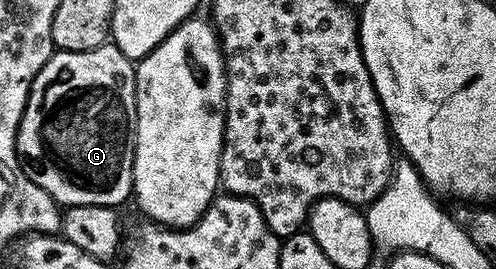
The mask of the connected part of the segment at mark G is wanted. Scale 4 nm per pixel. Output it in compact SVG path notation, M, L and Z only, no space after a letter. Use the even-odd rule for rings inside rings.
M115 43L103 44L100 48L85 52L53 51L52 57L42 66L42 70L34 78L32 89L28 91L28 101L20 119L20 129L16 131L16 155L20 164L35 184L42 186L46 194L56 199L57 204L67 207L100 206L111 208L119 206L124 199L132 196L132 167L134 166L134 150L136 149L136 70L133 61L116 48Z

